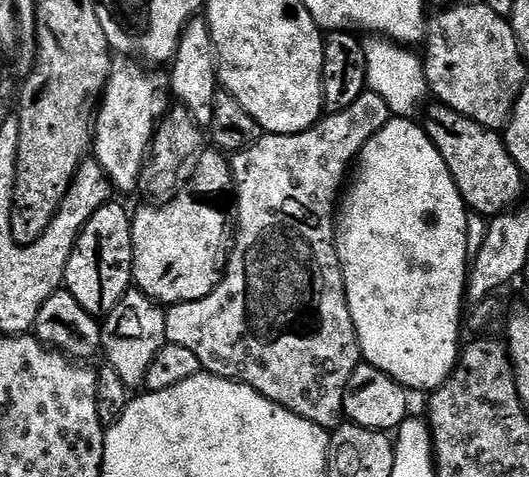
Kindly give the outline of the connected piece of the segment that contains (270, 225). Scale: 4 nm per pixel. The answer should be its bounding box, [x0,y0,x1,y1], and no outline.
[166,89,391,432]

